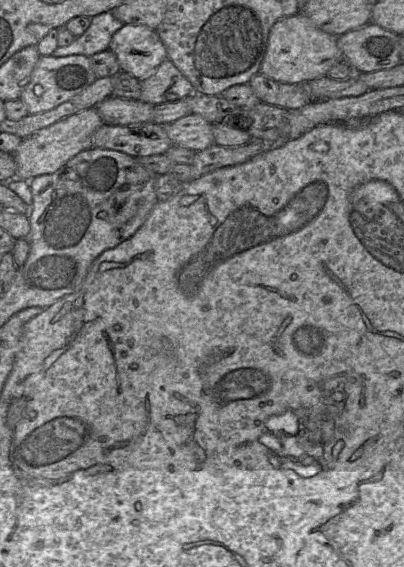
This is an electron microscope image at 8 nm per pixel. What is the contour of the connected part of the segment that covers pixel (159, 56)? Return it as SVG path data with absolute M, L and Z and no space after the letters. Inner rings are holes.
M124 24L113 34L109 49L115 54L120 69L140 81L168 59L157 31L145 25Z

